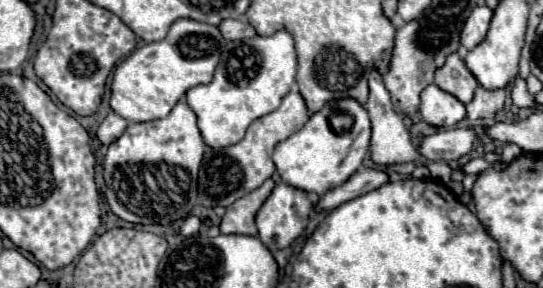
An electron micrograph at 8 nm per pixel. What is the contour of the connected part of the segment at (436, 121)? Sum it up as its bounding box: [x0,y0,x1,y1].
[420,85,466,127]

